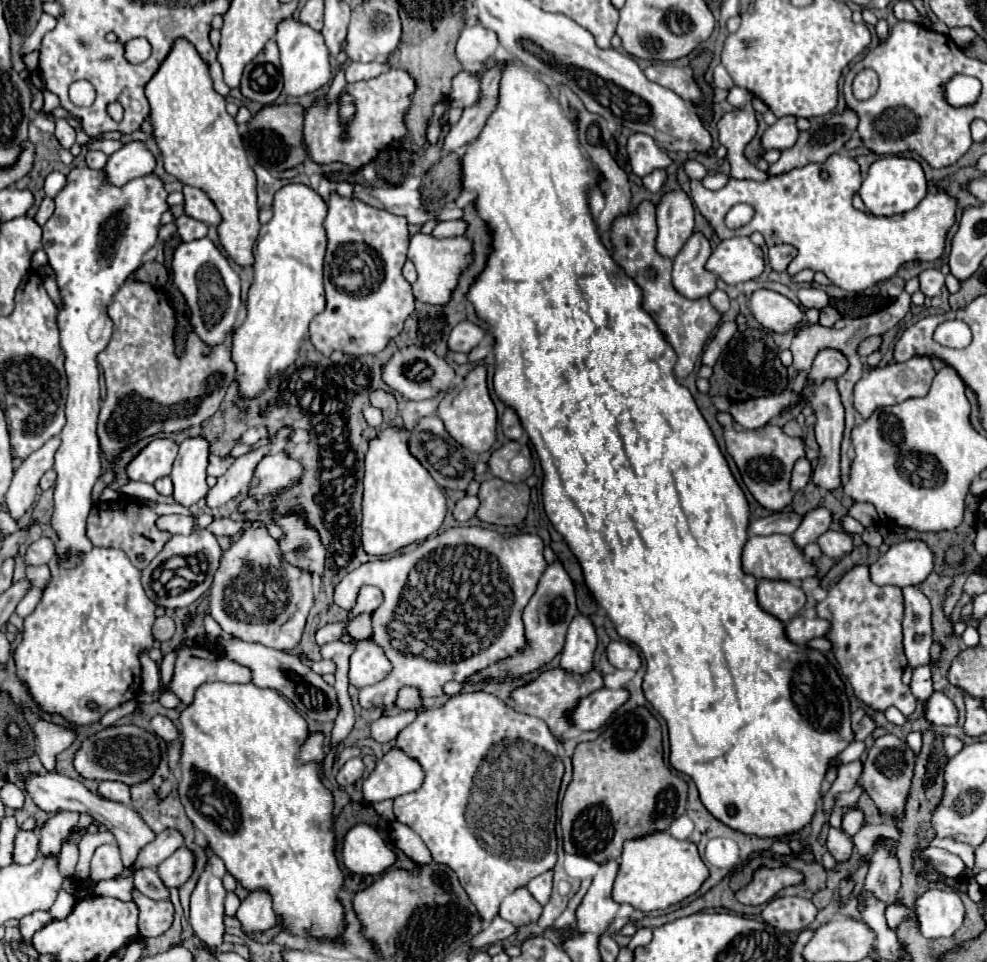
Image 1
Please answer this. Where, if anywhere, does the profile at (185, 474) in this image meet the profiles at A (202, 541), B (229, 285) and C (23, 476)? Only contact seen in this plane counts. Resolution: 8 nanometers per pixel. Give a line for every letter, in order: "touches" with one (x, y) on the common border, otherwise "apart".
A: apart
B: apart
C: apart

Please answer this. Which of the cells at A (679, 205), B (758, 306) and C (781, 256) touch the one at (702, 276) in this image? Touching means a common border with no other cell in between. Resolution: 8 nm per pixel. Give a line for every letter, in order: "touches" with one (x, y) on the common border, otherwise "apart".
A: touches (683, 246)
B: apart
C: apart

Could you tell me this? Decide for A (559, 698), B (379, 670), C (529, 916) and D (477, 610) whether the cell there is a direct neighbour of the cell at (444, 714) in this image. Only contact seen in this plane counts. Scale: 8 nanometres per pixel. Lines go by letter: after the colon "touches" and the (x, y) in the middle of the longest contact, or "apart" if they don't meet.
A: touches (541, 719)
B: apart
C: touches (507, 896)
D: touches (408, 686)

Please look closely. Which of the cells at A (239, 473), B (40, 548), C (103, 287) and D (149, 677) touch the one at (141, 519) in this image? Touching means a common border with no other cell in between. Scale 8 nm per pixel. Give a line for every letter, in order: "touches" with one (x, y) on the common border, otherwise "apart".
A: apart
B: apart
C: touches (86, 525)
D: apart

